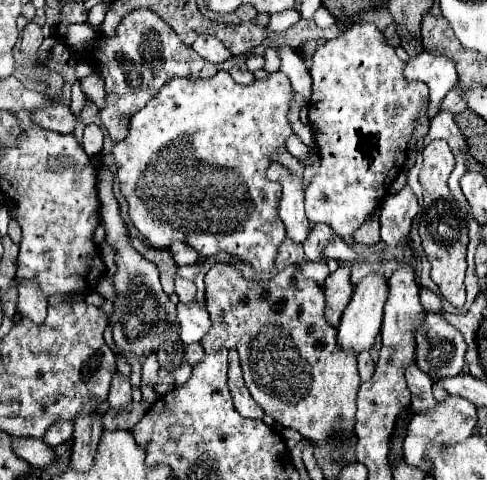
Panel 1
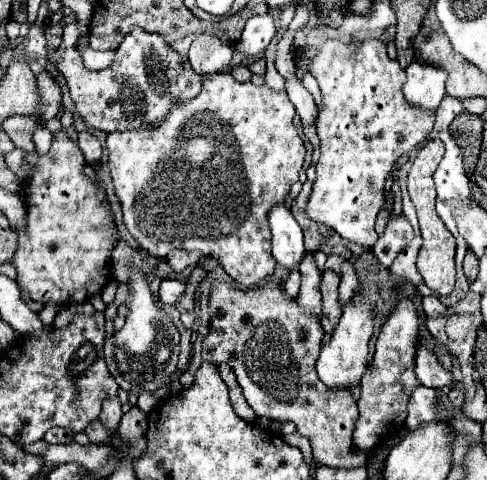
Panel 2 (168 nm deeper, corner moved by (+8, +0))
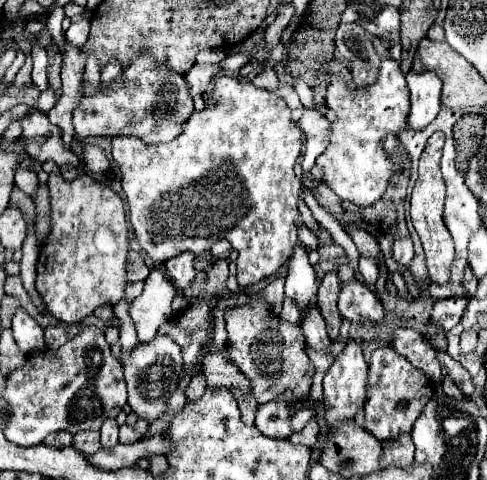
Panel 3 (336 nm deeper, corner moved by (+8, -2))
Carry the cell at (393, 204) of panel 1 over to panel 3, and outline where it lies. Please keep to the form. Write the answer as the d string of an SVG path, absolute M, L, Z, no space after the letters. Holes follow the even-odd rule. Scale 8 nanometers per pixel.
M408 237L408 239L394 241L394 245L392 245L392 257L394 257L394 259L400 263L400 265L408 267L408 265L410 265L410 261L412 261L412 257L414 257L412 239Z

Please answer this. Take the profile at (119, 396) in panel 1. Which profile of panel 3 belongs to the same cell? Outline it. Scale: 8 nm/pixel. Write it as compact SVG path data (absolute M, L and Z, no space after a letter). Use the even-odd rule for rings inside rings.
M116 419L104 421L100 433L102 433L102 447L104 449L112 449L118 445L118 423L116 423Z

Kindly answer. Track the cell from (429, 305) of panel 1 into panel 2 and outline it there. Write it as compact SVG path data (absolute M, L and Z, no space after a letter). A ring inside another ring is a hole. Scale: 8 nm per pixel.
M434 295L432 297L424 297L422 299L422 307L424 307L428 317L440 317L440 315L444 315L448 311L448 307L442 305L442 301L438 297L434 297Z

